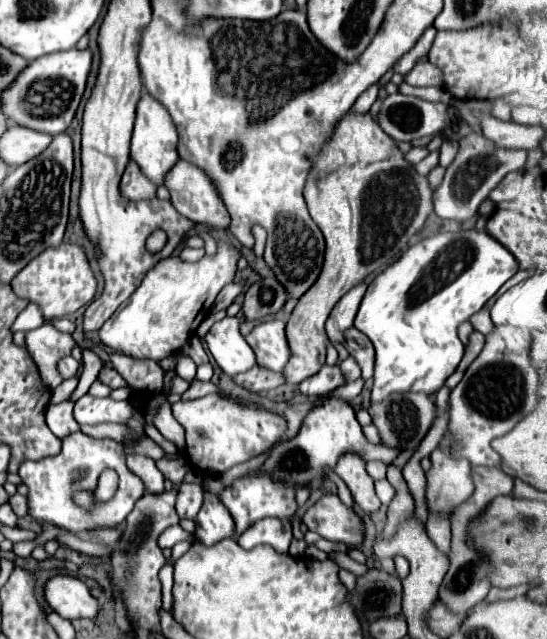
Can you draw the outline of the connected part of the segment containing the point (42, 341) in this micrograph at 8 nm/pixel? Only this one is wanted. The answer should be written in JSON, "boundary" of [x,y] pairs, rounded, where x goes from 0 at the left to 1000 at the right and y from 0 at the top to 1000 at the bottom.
{"boundary":[[[80,507],[77,513],[48,520],[48,541],[59,554],[77,598],[91,609],[101,609],[115,598],[113,588],[102,579],[110,560],[124,557],[135,545],[135,529],[121,520],[102,516],[95,507]]]}

